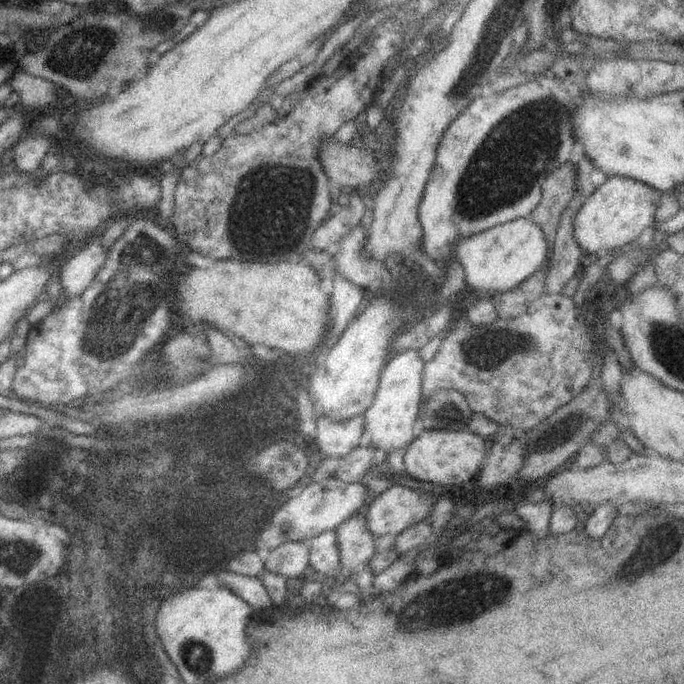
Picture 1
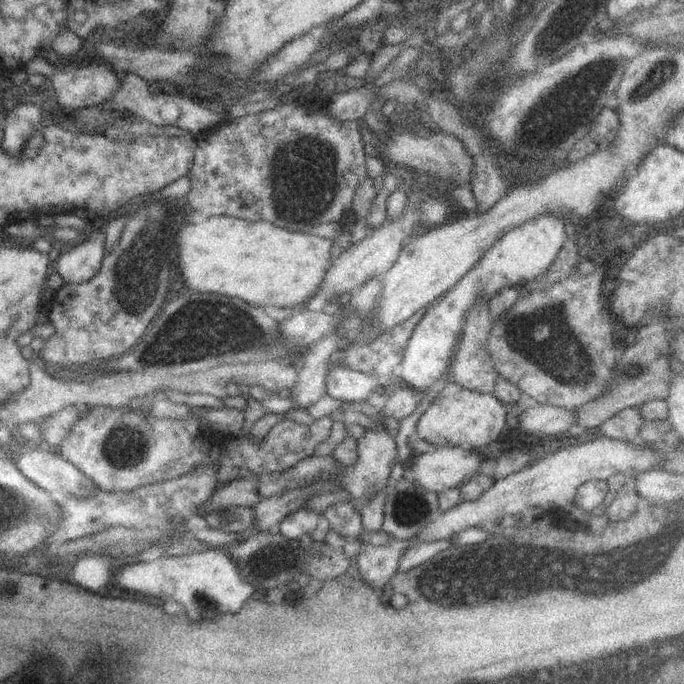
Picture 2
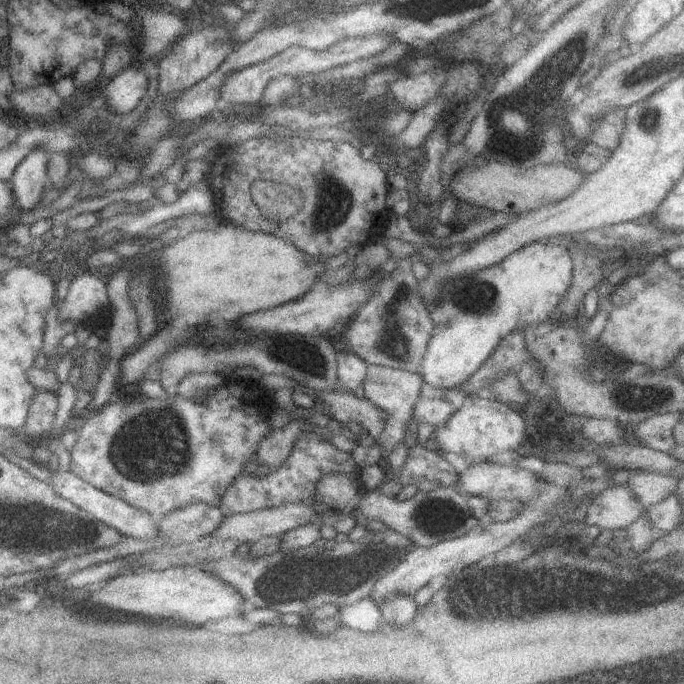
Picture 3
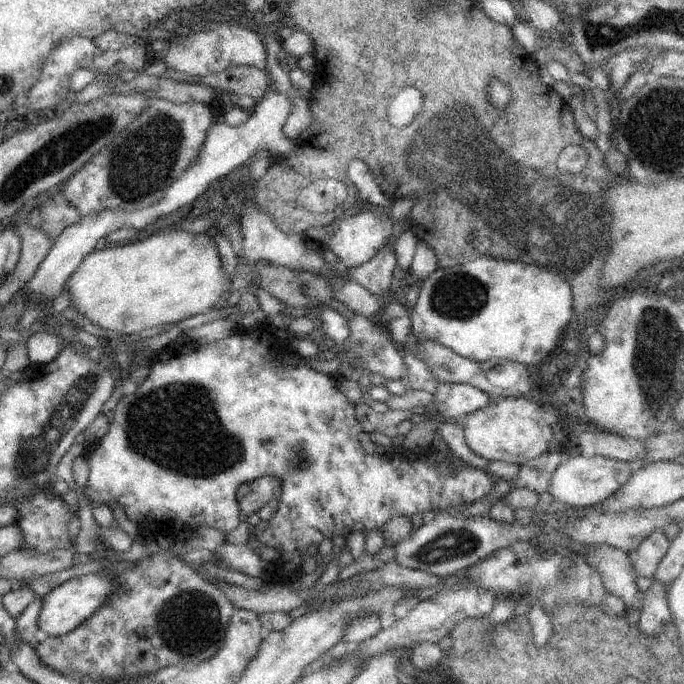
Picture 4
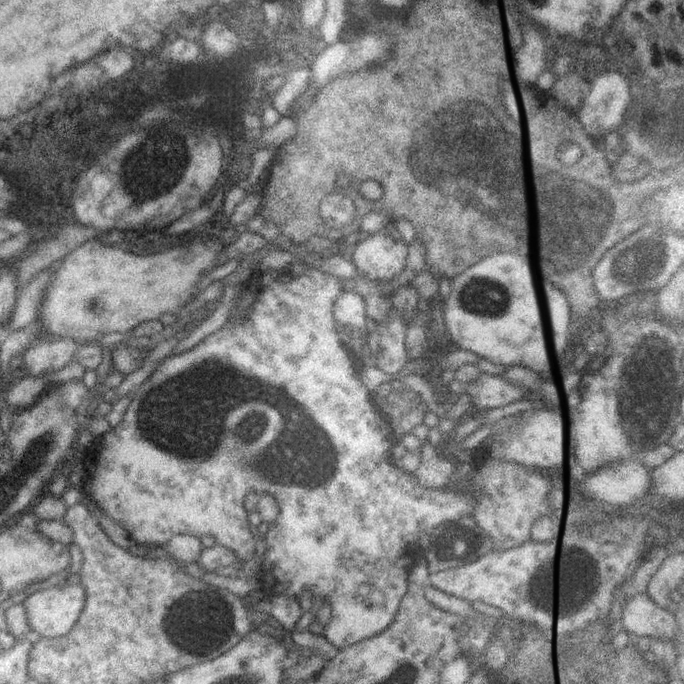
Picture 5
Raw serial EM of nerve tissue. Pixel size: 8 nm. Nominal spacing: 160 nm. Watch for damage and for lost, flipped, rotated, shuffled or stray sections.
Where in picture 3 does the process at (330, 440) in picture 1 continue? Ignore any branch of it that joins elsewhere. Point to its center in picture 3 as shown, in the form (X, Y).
(350, 369)

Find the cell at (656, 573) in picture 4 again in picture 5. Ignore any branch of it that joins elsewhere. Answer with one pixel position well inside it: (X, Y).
(671, 573)

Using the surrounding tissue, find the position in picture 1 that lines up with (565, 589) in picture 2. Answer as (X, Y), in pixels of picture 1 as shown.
(548, 616)

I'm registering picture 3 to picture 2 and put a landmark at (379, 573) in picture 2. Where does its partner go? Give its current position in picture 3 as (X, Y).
(393, 587)

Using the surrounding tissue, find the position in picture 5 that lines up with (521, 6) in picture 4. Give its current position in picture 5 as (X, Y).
(511, 7)

